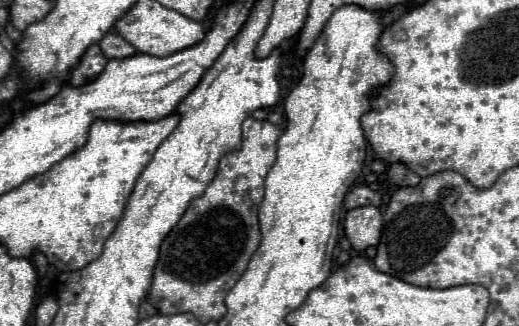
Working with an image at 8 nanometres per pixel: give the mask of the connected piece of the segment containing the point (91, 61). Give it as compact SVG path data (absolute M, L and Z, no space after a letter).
M91 44L91 46L85 50L85 54L81 56L79 64L77 64L75 68L71 68L71 72L69 72L69 82L71 82L73 86L81 86L81 84L85 84L87 80L95 78L97 74L101 74L103 68L105 68L105 64L107 64L107 58L103 56L99 44Z

